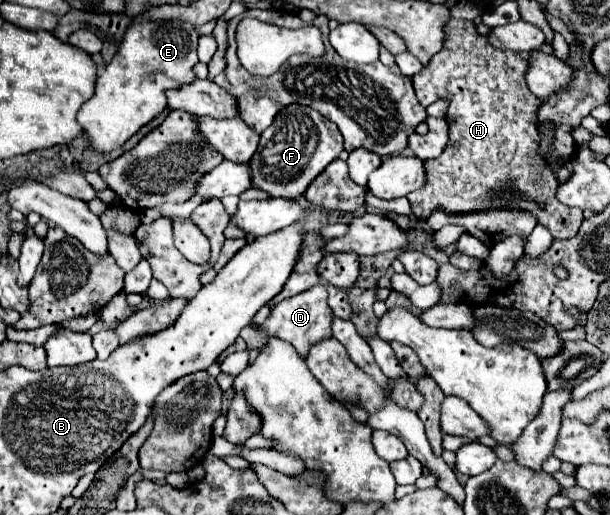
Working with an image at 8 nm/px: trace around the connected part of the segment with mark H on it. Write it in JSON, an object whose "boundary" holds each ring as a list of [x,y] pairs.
{"boundary":[[[449,19],[447,25],[445,25],[445,43],[443,43],[443,49],[433,55],[433,59],[429,61],[429,65],[419,71],[417,75],[413,75],[413,87],[415,87],[415,93],[417,93],[417,99],[423,107],[428,107],[439,98],[447,99],[449,101],[449,109],[447,109],[447,123],[449,123],[449,143],[445,147],[445,151],[437,157],[437,159],[431,159],[427,161],[427,183],[425,187],[421,187],[419,191],[413,191],[409,193],[409,203],[411,203],[411,211],[417,219],[429,219],[431,211],[437,209],[437,207],[443,207],[445,211],[451,211],[451,213],[465,213],[465,211],[485,211],[485,209],[493,209],[493,207],[515,207],[515,209],[527,209],[531,213],[535,213],[537,221],[541,225],[545,225],[553,239],[569,239],[569,237],[575,237],[581,223],[583,223],[584,216],[583,210],[578,208],[565,207],[561,201],[557,201],[555,197],[555,189],[559,185],[559,181],[555,179],[553,171],[549,171],[549,167],[541,167],[541,161],[537,157],[537,123],[535,123],[535,117],[537,117],[537,109],[541,105],[541,101],[527,89],[527,83],[525,83],[525,71],[527,71],[527,55],[529,53],[513,53],[513,51],[499,51],[495,47],[491,47],[487,43],[487,37],[479,35],[473,21],[465,21],[465,19]]]}

